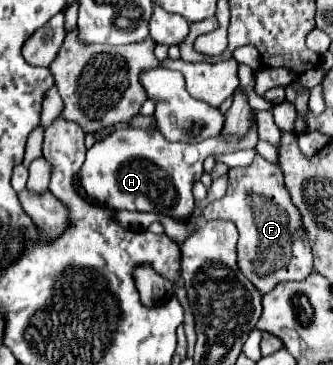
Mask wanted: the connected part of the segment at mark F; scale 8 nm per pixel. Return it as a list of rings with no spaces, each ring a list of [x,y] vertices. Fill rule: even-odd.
[[[261,156],[255,158],[255,162],[247,168],[231,168],[229,170],[229,188],[227,194],[221,200],[213,200],[203,210],[205,220],[229,220],[239,230],[239,242],[237,242],[237,264],[239,270],[257,286],[261,294],[267,294],[281,282],[289,280],[305,280],[313,272],[313,256],[309,250],[309,242],[305,238],[305,228],[301,226],[301,216],[297,214],[297,208],[293,206],[289,192],[285,190],[281,168],[263,160]]]

